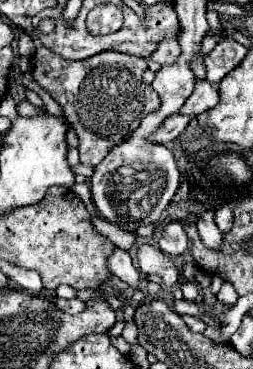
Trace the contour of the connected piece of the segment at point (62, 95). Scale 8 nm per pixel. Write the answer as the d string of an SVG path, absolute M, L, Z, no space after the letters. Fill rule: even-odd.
M35 34L33 40L37 46L31 60L35 66L33 76L55 98L55 102L59 102L67 122L77 132L81 164L97 166L115 144L139 126L143 114L159 108L157 92L141 78L147 68L143 58L123 52L99 52L85 60L65 60L43 48Z

